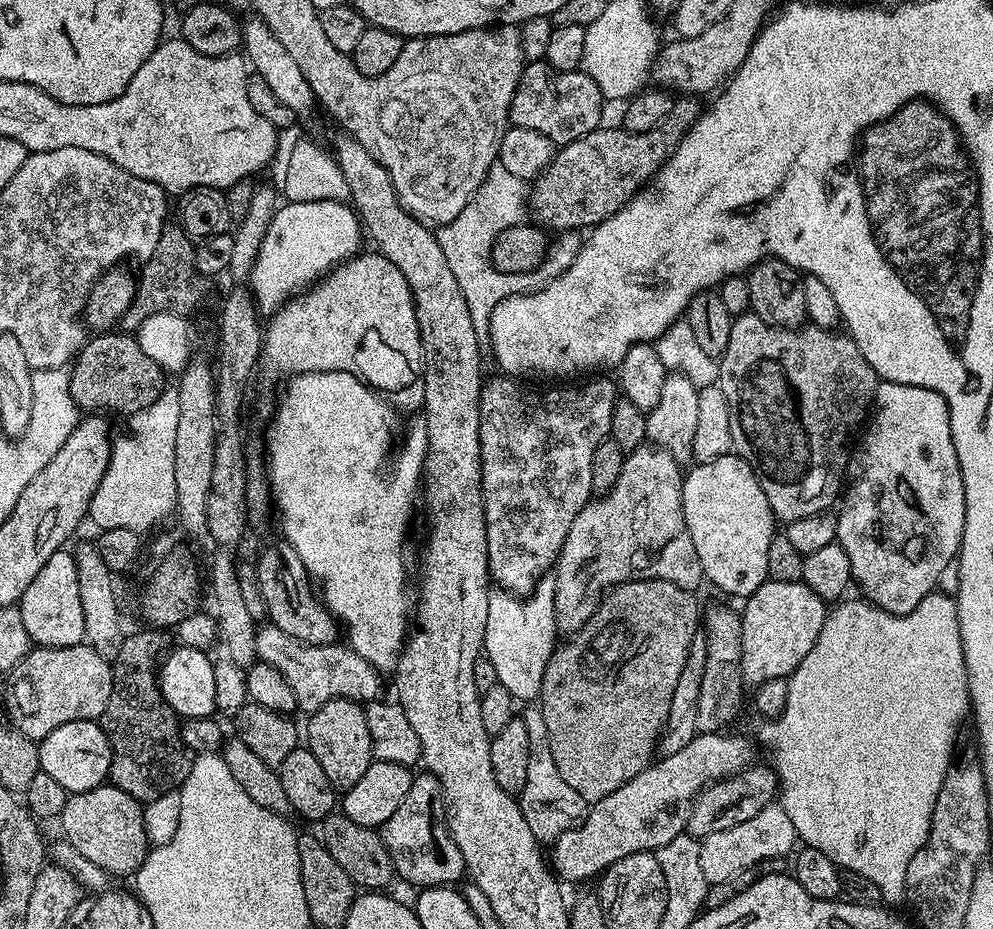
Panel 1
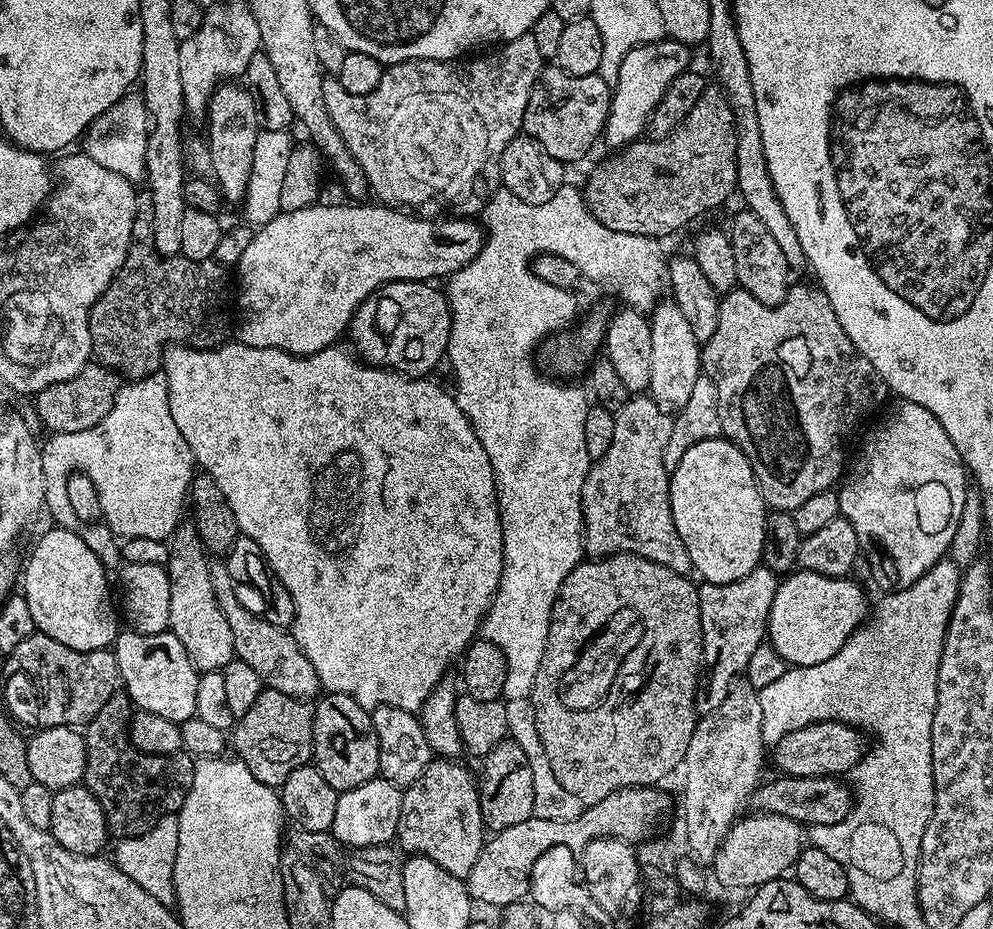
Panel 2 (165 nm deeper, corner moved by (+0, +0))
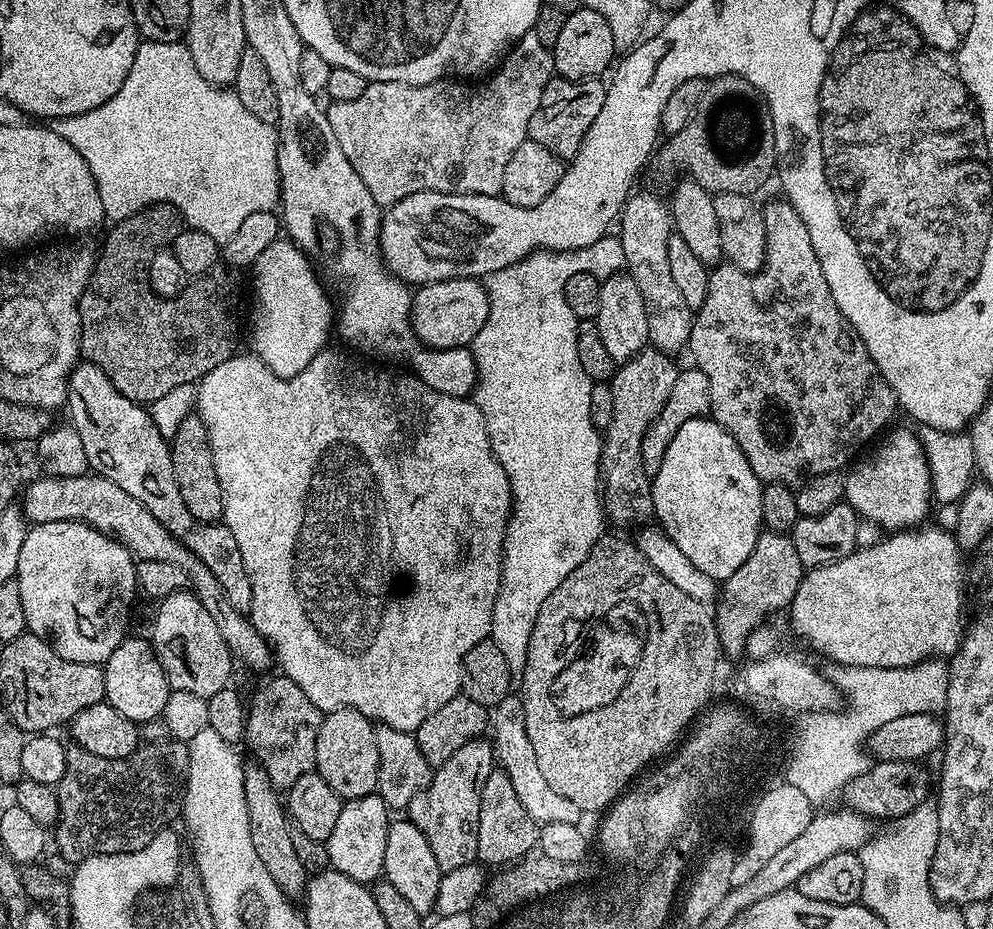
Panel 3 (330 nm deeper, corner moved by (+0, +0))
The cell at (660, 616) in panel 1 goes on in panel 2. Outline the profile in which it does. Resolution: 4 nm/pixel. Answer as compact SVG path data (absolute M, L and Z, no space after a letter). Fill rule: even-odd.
M619 552L613 556L601 556L599 558L588 558L577 564L574 570L570 570L570 574L566 574L566 578L562 582L560 592L556 595L556 605L552 608L552 621L548 627L548 637L546 642L552 642L552 650L556 650L556 640L562 636L562 632L566 632L566 628L570 630L570 626L576 628L576 624L582 620L580 616L592 616L594 624L586 624L586 626L598 626L578 648L572 666L570 668L598 668L600 664L600 672L596 670L596 674L590 670L590 678L586 680L566 680L568 688L562 690L562 698L550 698L550 654L552 652L544 652L542 654L542 662L538 666L538 674L534 678L534 686L532 687L532 695L530 697L534 706L534 718L538 722L538 735L542 738L542 746L546 750L546 758L550 758L550 766L554 770L554 774L558 778L558 782L562 782L562 786L566 786L566 790L570 790L570 794L574 794L574 798L578 798L585 806L602 802L602 798L606 798L606 794L614 794L623 788L642 788L645 786L656 786L661 783L663 776L668 776L672 771L679 769L684 763L684 755L686 754L686 746L690 746L690 734L694 734L696 729L696 721L698 713L696 710L696 684L700 681L700 670L704 663L704 643L702 642L702 618L700 617L700 603L698 602L699 587L688 581L689 577L682 572L670 570L664 564L659 564L653 560L647 560L641 556L635 556L633 552ZM600 622L600 624L598 624ZM566 700L576 700L578 704L566 706Z

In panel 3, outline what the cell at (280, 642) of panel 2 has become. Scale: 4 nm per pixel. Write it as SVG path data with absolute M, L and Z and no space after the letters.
M85 474L82 476L50 476L41 475L41 480L29 483L22 492L22 511L29 525L45 524L46 522L78 522L98 530L103 536L118 541L136 560L150 562L174 562L174 566L182 566L188 576L191 591L206 606L210 618L218 625L222 638L226 638L226 646L232 651L233 657L240 660L252 672L264 672L273 667L274 653L267 640L252 625L251 619L243 612L236 612L234 606L224 596L218 586L218 580L181 540L170 534L162 522L150 514L142 506L142 502L130 498L122 486L114 486L105 476Z

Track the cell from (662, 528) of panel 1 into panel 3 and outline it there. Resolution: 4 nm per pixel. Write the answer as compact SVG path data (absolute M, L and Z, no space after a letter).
M645 347L643 352L619 365L610 381L614 394L614 418L610 418L610 426L602 436L600 478L604 511L611 523L613 520L616 524L644 526L653 519L652 481L642 462L642 438L666 406L670 390L674 390L681 369L672 360L675 359L669 353Z

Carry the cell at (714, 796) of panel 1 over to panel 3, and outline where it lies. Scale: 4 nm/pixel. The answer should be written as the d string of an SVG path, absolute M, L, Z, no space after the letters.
M881 760L873 763L867 771L848 783L842 800L859 816L869 817L873 821L895 822L929 799L928 772L924 767L923 763L911 760Z

